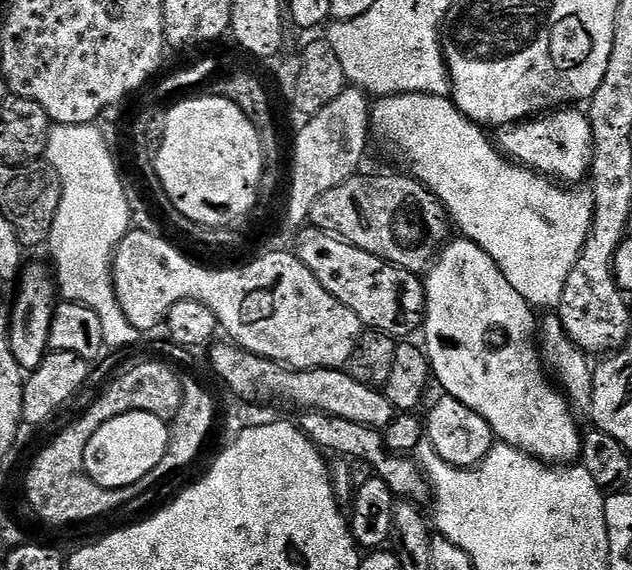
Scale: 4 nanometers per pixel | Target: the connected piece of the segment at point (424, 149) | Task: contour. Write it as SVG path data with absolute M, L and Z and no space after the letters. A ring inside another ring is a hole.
M390 94L372 105L371 125L374 133L379 133L407 161L406 169L439 197L454 229L470 242L477 243L491 257L493 264L501 268L505 280L525 296L532 308L558 307L561 292L565 292L565 280L569 280L569 272L573 272L573 264L577 264L581 248L591 232L595 196L590 189L568 188L546 174L511 161L492 139L491 142L487 139L488 131L465 117L450 97ZM519 178L527 178L528 186L519 190Z

